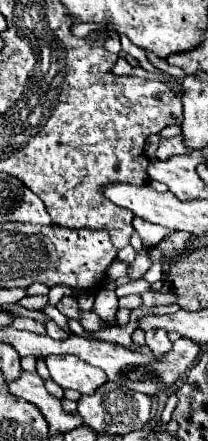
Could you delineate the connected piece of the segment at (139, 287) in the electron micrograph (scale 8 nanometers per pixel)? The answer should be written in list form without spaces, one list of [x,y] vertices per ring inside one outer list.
[[[139,279],[134,282],[117,287],[115,294],[118,298],[127,296],[130,294],[143,294],[146,291],[149,291],[151,284],[144,279]]]

